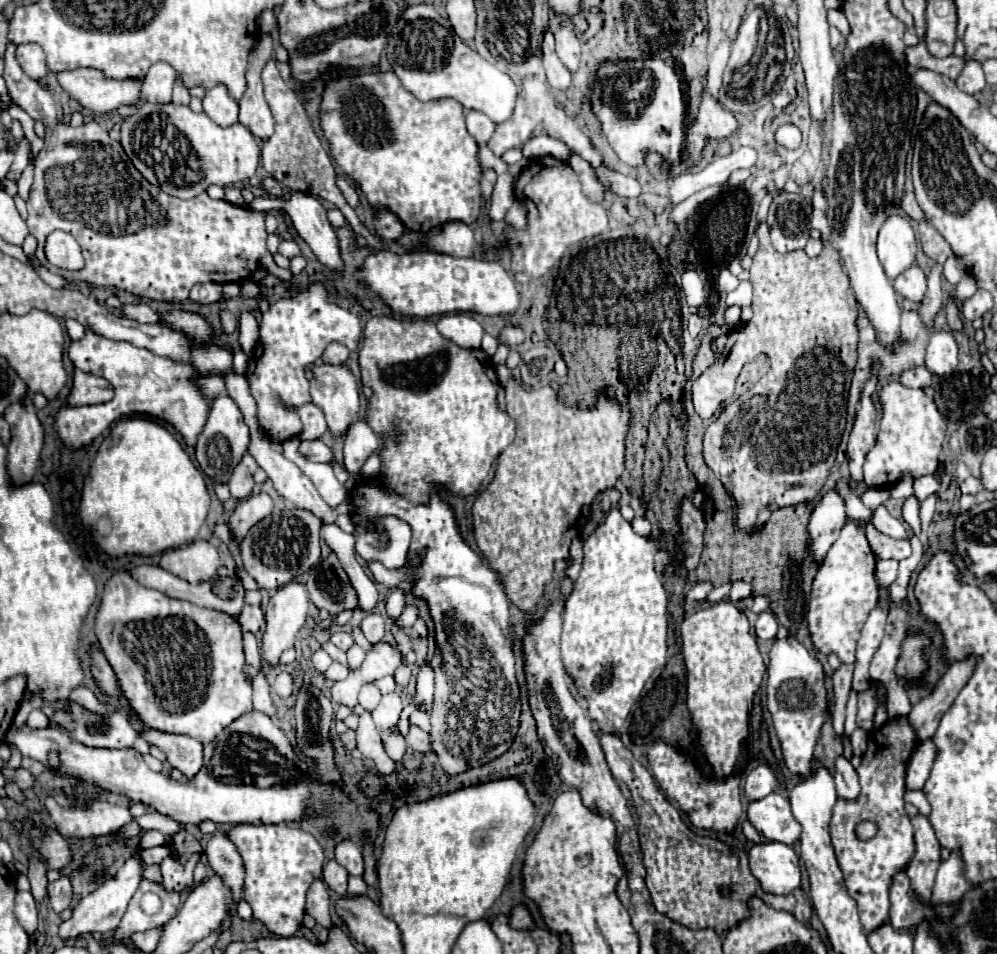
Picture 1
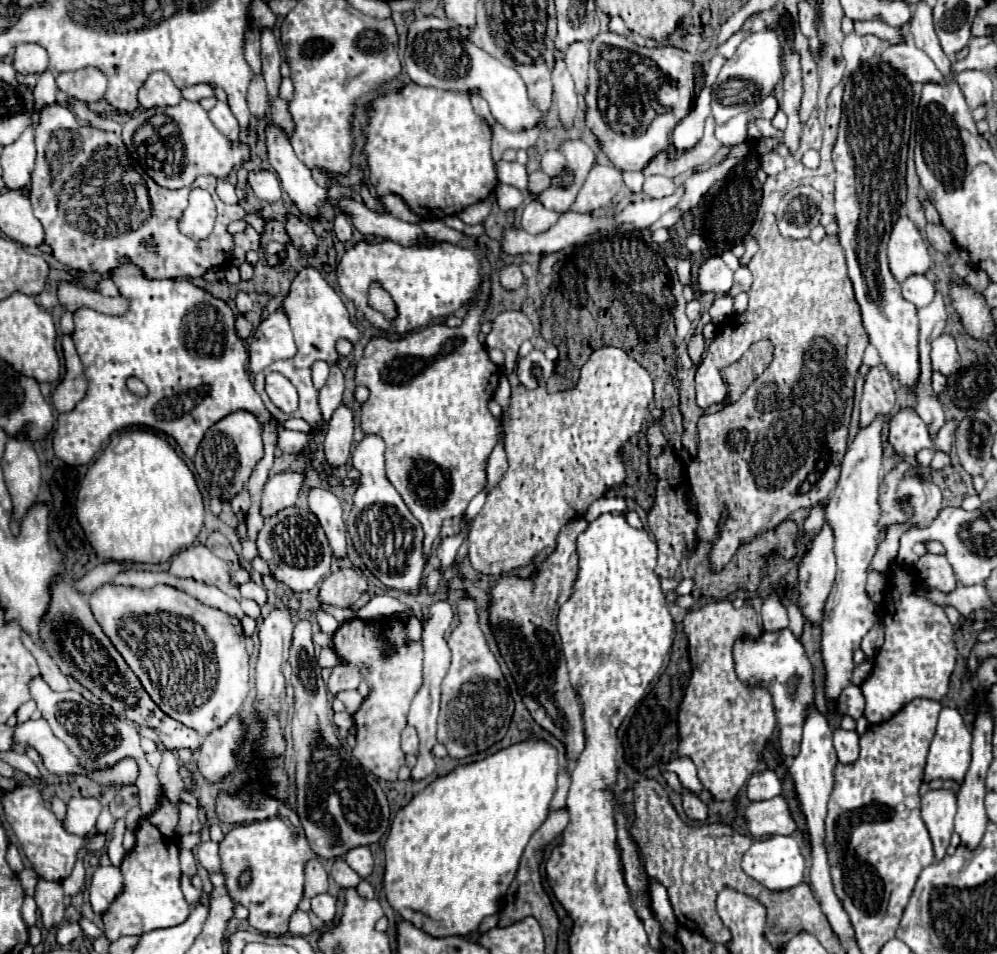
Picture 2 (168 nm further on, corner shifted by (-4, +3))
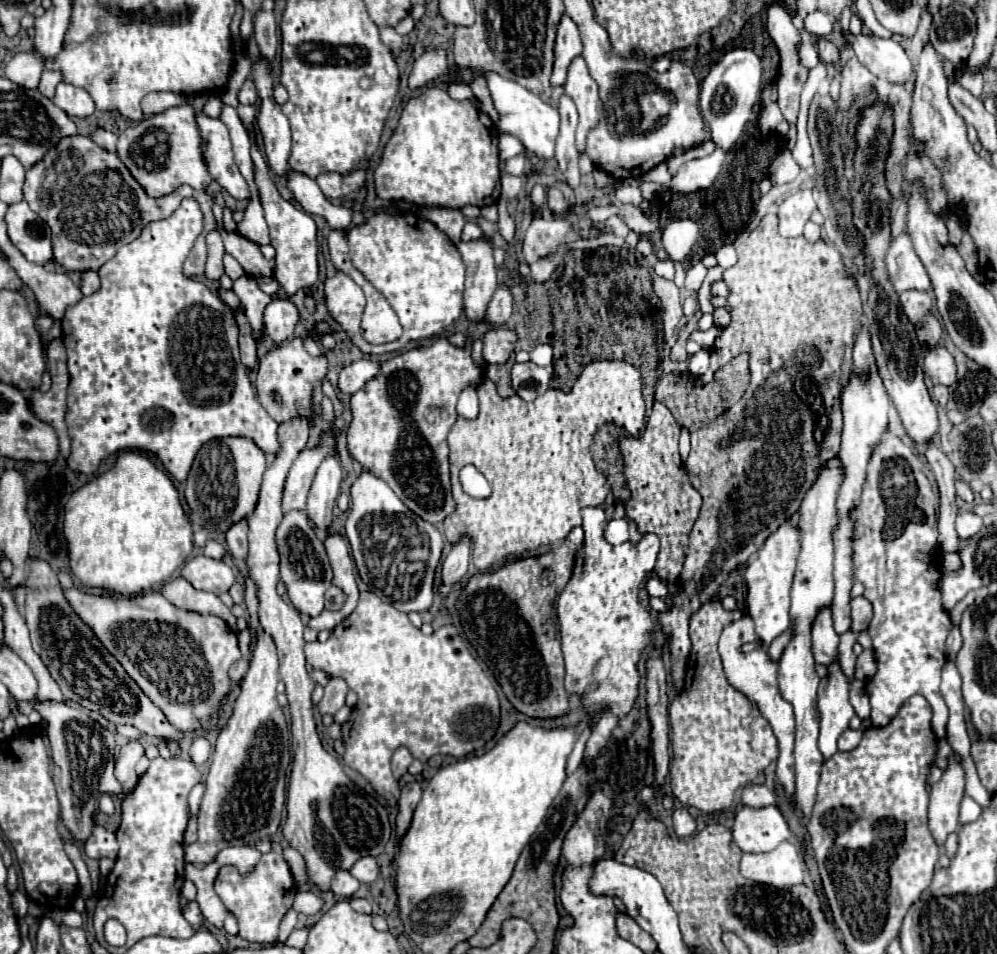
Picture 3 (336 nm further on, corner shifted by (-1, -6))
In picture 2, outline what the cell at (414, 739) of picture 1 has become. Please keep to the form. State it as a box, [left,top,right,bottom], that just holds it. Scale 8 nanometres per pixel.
[402,725,418,753]

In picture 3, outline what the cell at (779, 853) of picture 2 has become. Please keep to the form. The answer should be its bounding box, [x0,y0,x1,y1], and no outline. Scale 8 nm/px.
[741,842,805,888]

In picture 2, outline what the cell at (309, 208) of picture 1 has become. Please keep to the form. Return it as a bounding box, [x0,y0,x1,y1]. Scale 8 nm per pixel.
[266,123,328,219]

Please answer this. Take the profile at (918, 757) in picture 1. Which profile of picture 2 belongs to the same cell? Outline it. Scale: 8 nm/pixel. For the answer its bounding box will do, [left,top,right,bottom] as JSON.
[924,707,972,785]

